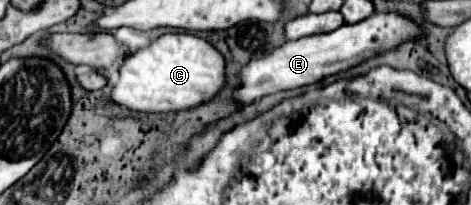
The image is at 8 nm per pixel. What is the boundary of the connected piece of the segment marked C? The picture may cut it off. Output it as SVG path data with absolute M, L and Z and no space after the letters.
M163 33L151 45L131 51L119 63L119 79L111 89L111 99L133 111L175 111L189 109L211 99L225 77L225 61L219 51L191 33Z

